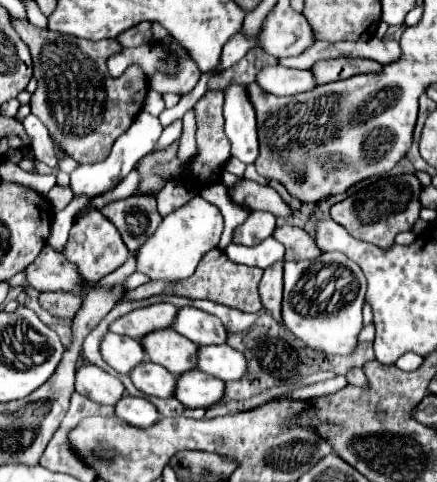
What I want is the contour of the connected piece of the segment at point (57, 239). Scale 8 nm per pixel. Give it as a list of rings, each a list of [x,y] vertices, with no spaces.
[[[73,199],[63,211],[57,211],[53,215],[53,223],[51,223],[51,235],[47,239],[47,245],[51,245],[53,249],[59,249],[63,253],[63,247],[67,243],[69,237],[69,229],[73,225],[73,215],[77,209],[81,209],[83,205],[87,205],[89,199]]]

